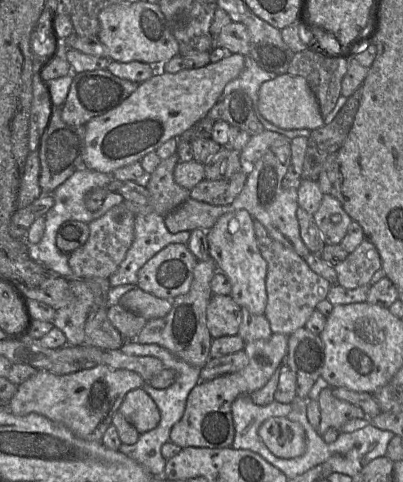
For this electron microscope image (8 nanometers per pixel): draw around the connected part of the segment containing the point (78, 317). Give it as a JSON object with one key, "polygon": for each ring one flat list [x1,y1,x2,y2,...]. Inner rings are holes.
{"polygon":[[84,280,69,281,74,299,70,305,56,310,53,325,60,329,72,346,84,344,85,322,93,306,94,296]]}

